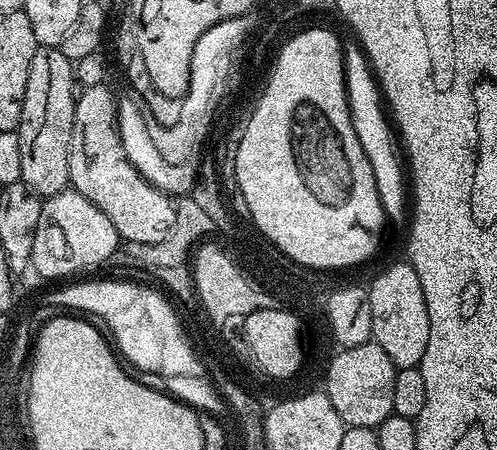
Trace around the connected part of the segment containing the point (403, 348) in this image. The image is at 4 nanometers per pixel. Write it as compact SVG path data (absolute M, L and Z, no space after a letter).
M407 262L392 264L380 272L367 285L372 319L372 340L382 350L396 369L419 368L422 354L430 342L430 314L426 314L426 298L422 294L422 282Z

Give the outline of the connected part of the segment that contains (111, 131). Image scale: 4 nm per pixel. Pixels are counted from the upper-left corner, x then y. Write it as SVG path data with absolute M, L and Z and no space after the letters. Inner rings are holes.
M104 84L84 88L77 95L68 182L114 222L114 230L121 241L129 244L162 242L174 226L176 205L173 197L155 188L130 162L120 137L117 103L117 97L112 97L111 90Z

